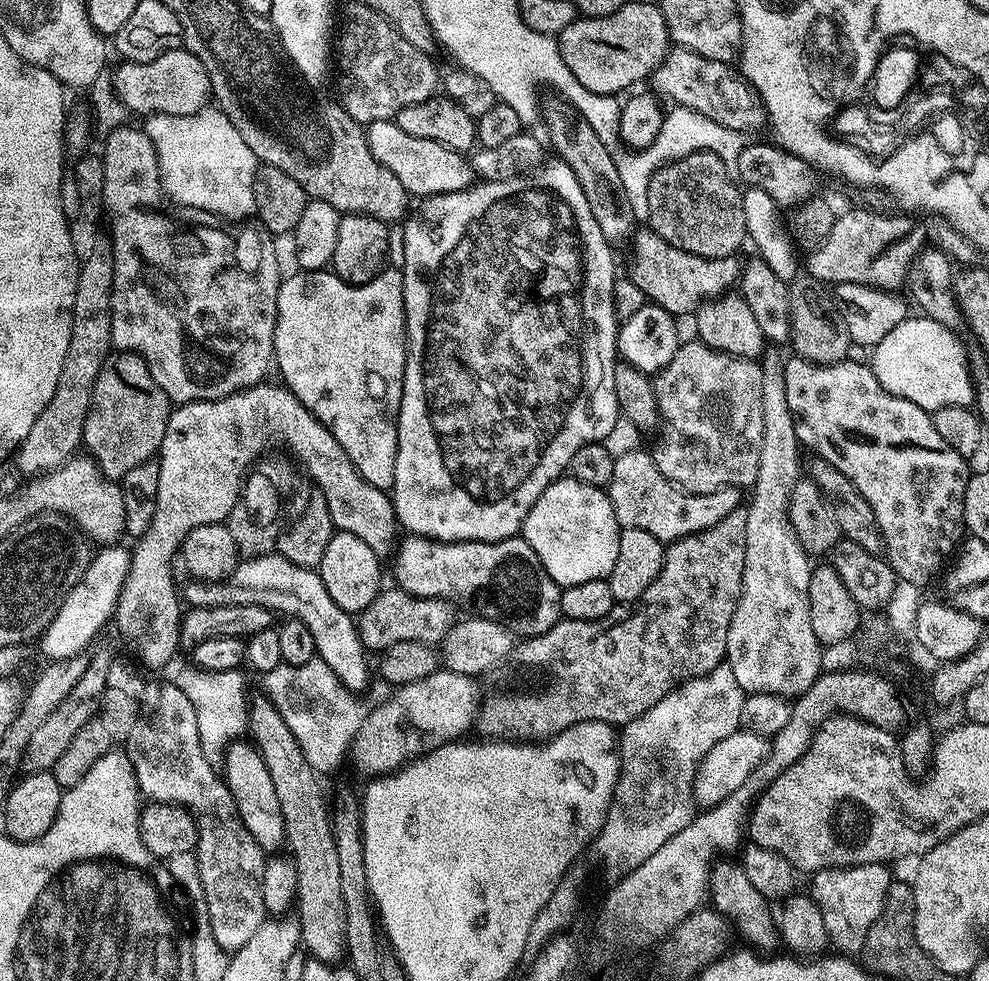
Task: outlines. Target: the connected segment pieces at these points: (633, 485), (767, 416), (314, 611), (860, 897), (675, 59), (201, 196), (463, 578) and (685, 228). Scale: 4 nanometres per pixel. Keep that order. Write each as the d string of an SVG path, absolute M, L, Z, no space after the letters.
M648 450L616 457L614 478L610 478L606 491L621 529L646 530L646 534L654 534L654 538L665 542L706 530L714 526L714 522L722 522L730 510L742 504L742 492L738 488L719 488L710 494L696 494L671 484L658 470Z
M776 346L765 347L762 355L759 357L758 363L762 370L762 454L758 458L758 478L750 489L752 501L747 501L744 517L746 518L746 562L742 570L742 590L740 597L736 603L734 610L734 618L730 618L730 630L726 634L726 663L734 672L734 676L738 680L738 686L744 694L753 692L761 692L762 694L770 694L771 696L782 696L785 698L795 698L801 696L816 679L819 678L822 665L820 665L820 651L822 645L819 638L814 634L814 626L810 626L810 598L808 591L810 590L810 574L813 565L808 564L808 556L805 545L801 544L800 539L796 536L796 531L792 529L792 524L788 520L788 499L794 490L797 480L802 476L802 456L800 460L800 452L802 453L802 445L800 439L796 437L796 427L794 426L794 418L790 414L790 405L786 403L786 374L784 373L785 353L782 354L781 349Z
M279 554L244 558L232 575L223 581L192 582L182 596L193 608L213 608L227 604L253 604L268 608L281 617L295 618L310 626L314 634L316 656L324 660L348 688L360 690L364 684L364 655L366 649L356 632L353 613L342 610L326 590L319 571L303 568Z
M859 864L853 868L823 868L820 872L811 873L812 889L810 889L810 895L812 901L822 912L822 922L826 926L828 943L833 949L837 948L840 951L837 953L863 953L866 934L870 934L870 926L874 926L874 922L882 910L882 902L886 900L886 890L894 879L893 873L890 874L888 871L890 868L886 864Z
M676 46L656 67L650 77L650 84L653 84L651 87L665 101L672 100L668 102L681 108L694 110L718 122L718 126L726 126L741 134L749 134L748 132L754 131L755 128L765 127L766 113L762 98L732 64L702 58L702 54L694 54L694 50Z
M205 110L189 116L156 114L147 117L142 127L156 151L160 186L167 199L169 196L184 208L225 216L228 222L244 222L247 216L253 215L258 161L224 112Z
M405 535L399 541L396 560L395 583L411 596L425 596L435 600L446 600L457 609L465 608L465 613L473 617L498 622L516 638L541 636L560 621L561 587L546 574L546 566L534 554L534 550L519 535L505 540L429 540L426 536Z
M695 152L689 156L683 156L677 160L672 160L669 164L664 164L650 178L650 186L648 187L648 197L650 198L650 214L648 215L646 224L652 231L659 234L662 238L666 238L666 242L670 242L670 246L678 246L678 250L686 250L690 254L698 254L707 260L714 258L726 258L727 256L736 256L739 248L746 244L748 231L746 230L746 214L742 210L742 202L744 201L744 193L741 185L734 179L733 173L730 171L729 165L722 162L722 158L718 158L718 154L713 152Z

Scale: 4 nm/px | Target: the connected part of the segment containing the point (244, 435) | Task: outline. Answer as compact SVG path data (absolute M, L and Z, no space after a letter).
M261 382L253 388L247 388L245 392L236 392L233 396L221 400L196 400L193 404L181 404L173 407L168 416L166 434L162 438L162 446L158 453L160 473L154 518L146 534L142 534L135 541L136 549L134 547L131 549L126 582L120 591L114 613L114 625L116 624L121 638L128 643L128 648L133 653L128 652L141 665L144 663L148 668L164 668L181 649L182 596L178 588L176 592L176 584L172 581L172 559L175 556L177 559L190 530L198 526L223 524L227 521L230 510L234 510L238 502L245 476L261 459L260 451L271 436L288 436L288 444L297 456L295 459L302 465L307 479L309 481L312 479L320 487L317 488L319 495L324 496L326 506L330 506L333 529L362 538L362 542L366 542L366 546L370 546L370 550L374 550L374 554L381 558L387 558L388 555L391 557L397 547L398 521L391 495L385 489L370 486L370 482L360 477L358 470L350 462L346 450L338 446L332 431L322 426L322 422L314 419L312 412L306 410L306 406L302 406L302 402L293 392L289 392L279 383L276 383L277 385L268 383Z

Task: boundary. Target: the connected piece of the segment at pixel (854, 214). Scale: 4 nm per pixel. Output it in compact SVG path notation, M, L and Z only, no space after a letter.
M852 208L849 212L840 212L830 230L830 238L807 257L807 275L828 286L838 284L864 284L864 278L878 276L872 274L872 267L881 259L880 255L895 240L900 240L912 228L904 216L887 216L884 212L871 212L868 208Z

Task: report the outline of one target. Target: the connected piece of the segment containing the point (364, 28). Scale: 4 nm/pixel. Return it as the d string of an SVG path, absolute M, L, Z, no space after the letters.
M351 2L344 8L344 21L339 21L338 35L334 40L334 64L340 67L340 96L338 95L339 103L343 104L344 108L350 114L350 118L354 118L362 125L370 125L379 120L391 120L406 106L410 106L414 102L422 102L423 100L430 99L431 96L437 95L438 88L436 83L439 82L440 76L436 73L436 68L432 65L433 57L424 53L416 46L412 46L410 42L406 40L399 33L399 31L392 25L391 21L385 18L378 10L371 9L370 6L360 5L357 2Z

